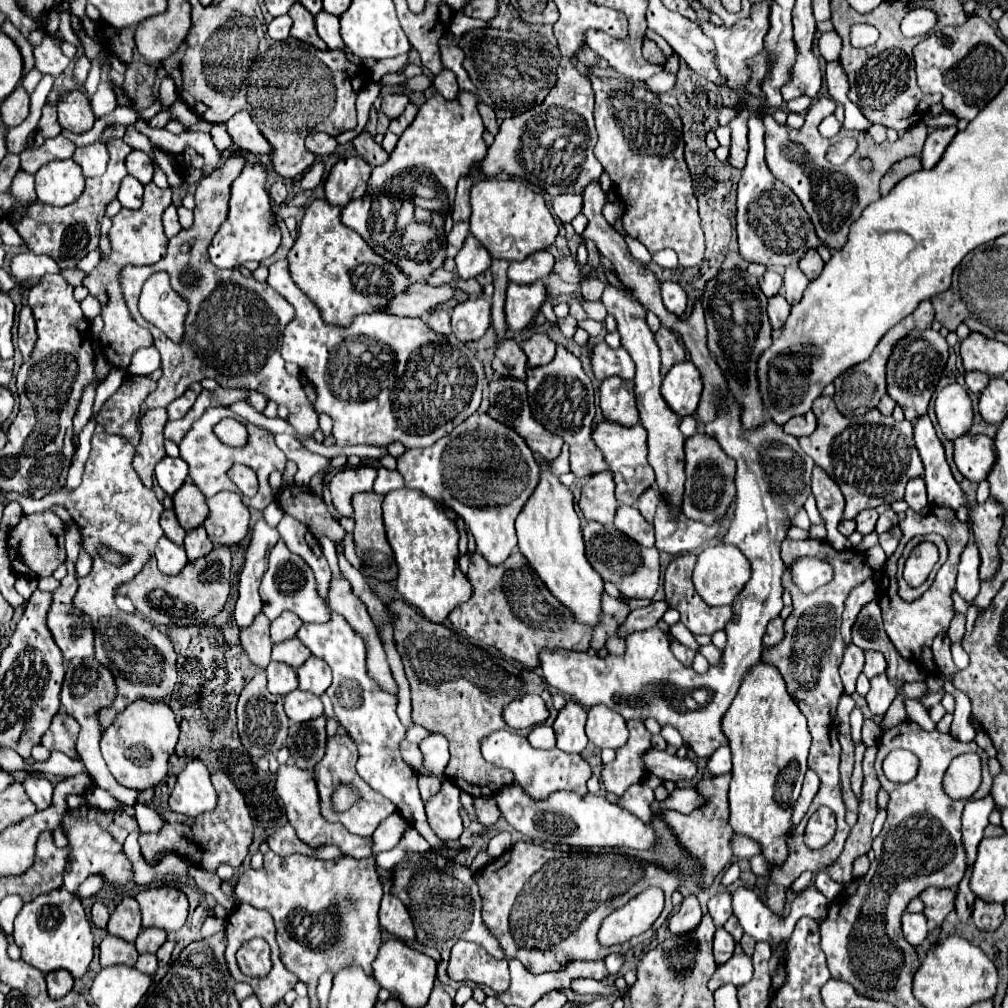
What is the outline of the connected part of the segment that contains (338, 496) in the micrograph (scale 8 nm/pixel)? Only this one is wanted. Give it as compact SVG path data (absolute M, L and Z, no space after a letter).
M373 467L345 469L345 471L339 471L337 475L331 477L331 483L329 483L331 497L333 497L333 503L341 515L345 515L345 517L353 515L351 497L355 493L373 491L375 477L377 477L377 469L373 469Z

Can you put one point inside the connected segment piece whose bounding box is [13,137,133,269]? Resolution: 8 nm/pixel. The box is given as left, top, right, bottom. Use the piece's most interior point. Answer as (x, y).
(66, 234)

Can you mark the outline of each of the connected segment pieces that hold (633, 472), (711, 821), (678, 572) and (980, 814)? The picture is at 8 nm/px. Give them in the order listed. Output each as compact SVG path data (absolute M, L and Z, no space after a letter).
M601 421L597 425L597 429L593 431L593 441L601 449L605 463L613 471L615 485L617 485L617 489L615 489L617 501L627 503L627 505L635 505L639 495L643 495L643 491L647 491L651 487L651 483L641 481L643 477L637 475L637 471L653 471L651 465L647 463L647 431L643 431L641 423L637 423L635 427L623 427L619 423Z
M731 771L717 775L717 777L705 777L699 781L697 789L701 795L707 797L707 805L703 805L701 809L695 809L689 815L677 813L677 811L665 811L661 817L675 829L675 835L679 837L681 845L693 853L695 857L701 859L703 863L703 887L709 887L711 881L715 879L715 875L725 869L727 865L733 863L735 855L731 849L731 837L735 835L735 831L729 825L729 811L727 811L727 791L729 791L729 781L731 781Z
M681 555L681 557L675 557L669 567L667 567L667 573L665 573L665 601L679 609L681 613L681 623L693 633L693 635L713 635L715 631L723 629L729 621L731 621L731 607L725 605L725 607L709 607L701 597L699 593L695 591L693 587L693 581L691 581L691 573L693 573L693 567L697 563L697 557L695 555Z
M987 795L983 799L969 799L963 811L963 849L967 855L967 867L975 863L977 845L983 839L983 829L989 825L989 813L995 809L993 799Z

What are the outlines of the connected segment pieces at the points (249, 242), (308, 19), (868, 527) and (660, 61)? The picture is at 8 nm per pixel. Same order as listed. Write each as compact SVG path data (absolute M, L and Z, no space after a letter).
M247 163L241 175L233 181L229 215L209 245L211 263L219 269L235 269L245 261L265 261L277 251L281 243L281 231L277 227L275 213L271 211L265 183L267 167L263 163Z
M297 1L291 11L289 11L289 17L293 19L293 27L291 27L291 37L299 39L299 41L305 41L305 43L311 43L313 47L317 49L327 49L327 45L323 43L323 39L317 35L317 29L315 29L315 17Z
M865 509L865 511L861 511L861 513L855 517L855 521L857 521L857 531L859 531L861 535L867 535L867 533L871 533L871 531L875 529L877 511L875 511L875 509Z
M645 39L645 41L643 41L643 57L645 57L649 63L657 63L657 65L665 65L665 63L667 63L667 57L665 57L663 51L657 47L657 43L651 41L651 39Z

